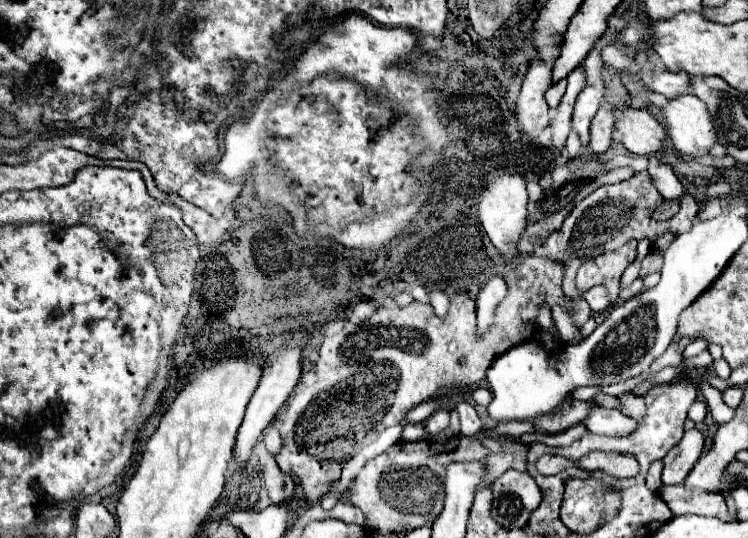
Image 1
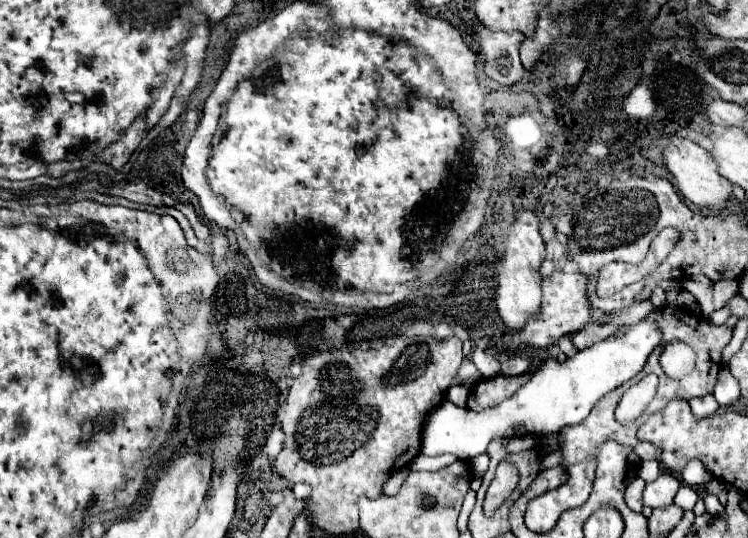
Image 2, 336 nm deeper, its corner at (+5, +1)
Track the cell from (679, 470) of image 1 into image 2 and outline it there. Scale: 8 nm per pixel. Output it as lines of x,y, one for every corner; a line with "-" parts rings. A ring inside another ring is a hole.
661,472
661,476
647,484
645,492
643,492
643,504
647,508
663,508
663,506
669,506
677,494
677,488
679,488
679,482
677,478
671,474
671,472

